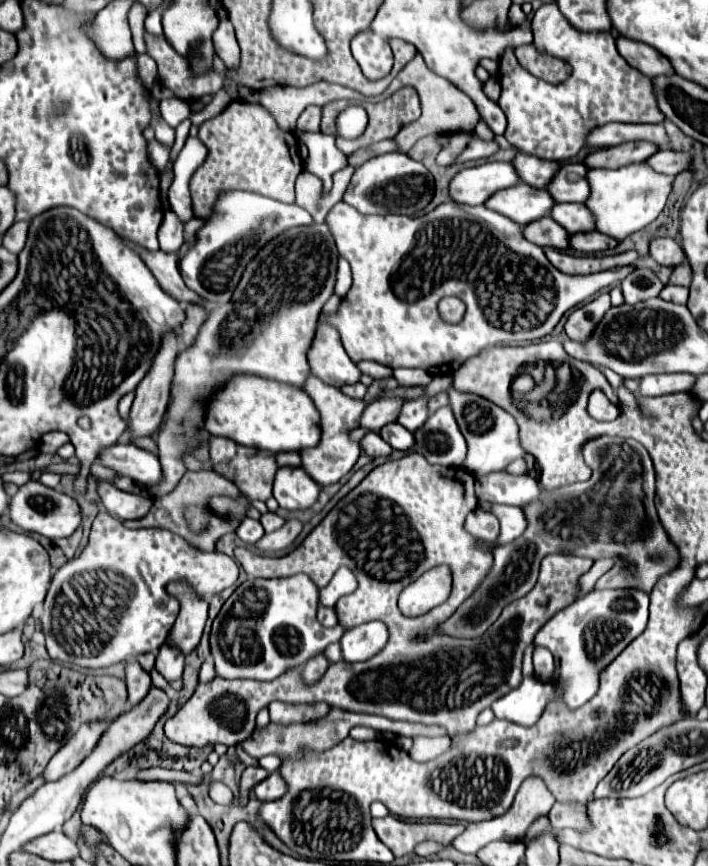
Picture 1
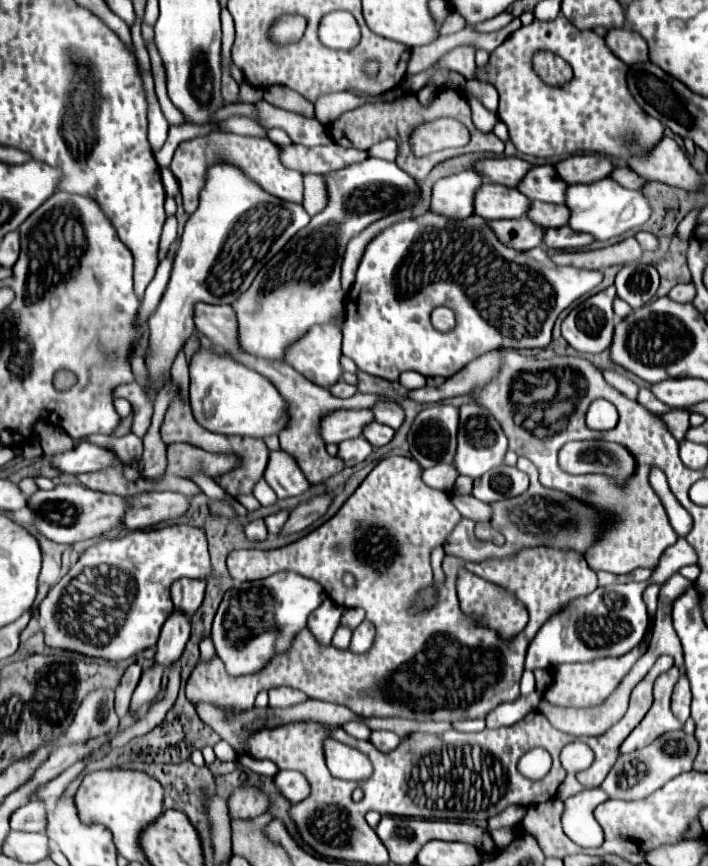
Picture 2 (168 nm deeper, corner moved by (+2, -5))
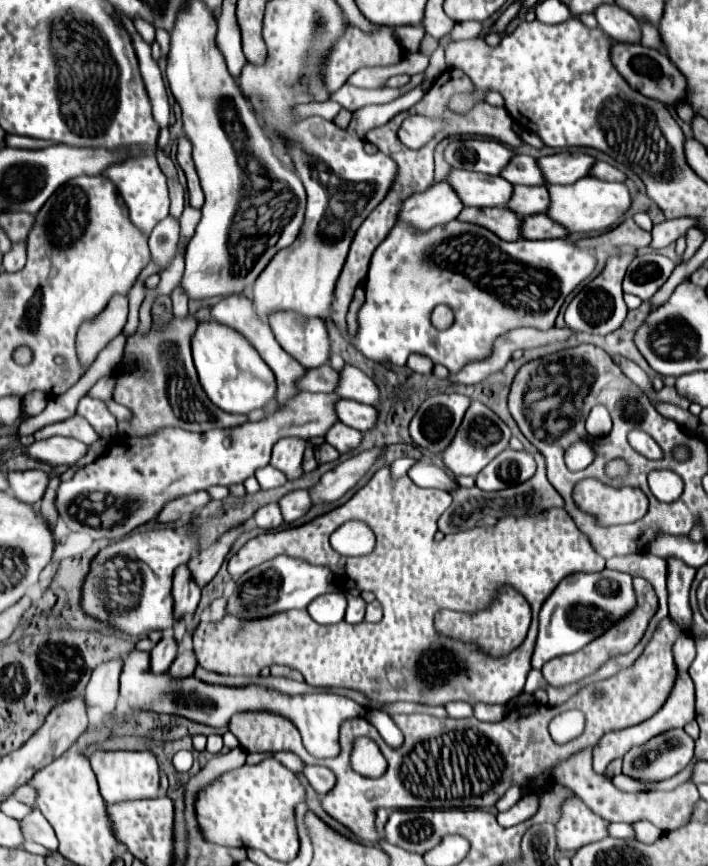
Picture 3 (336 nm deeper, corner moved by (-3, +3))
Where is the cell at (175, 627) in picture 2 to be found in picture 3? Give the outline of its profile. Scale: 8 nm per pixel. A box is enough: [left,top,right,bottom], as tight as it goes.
[173,565,201,619]

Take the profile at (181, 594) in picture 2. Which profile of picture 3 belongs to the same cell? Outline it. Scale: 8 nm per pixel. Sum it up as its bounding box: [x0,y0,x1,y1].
[187,525,243,587]

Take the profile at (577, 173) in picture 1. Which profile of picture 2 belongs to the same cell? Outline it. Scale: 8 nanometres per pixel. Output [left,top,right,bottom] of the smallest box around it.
[518,165,568,203]

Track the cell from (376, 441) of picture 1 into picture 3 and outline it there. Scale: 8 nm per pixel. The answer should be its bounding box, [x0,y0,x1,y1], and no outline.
[325,423,363,453]

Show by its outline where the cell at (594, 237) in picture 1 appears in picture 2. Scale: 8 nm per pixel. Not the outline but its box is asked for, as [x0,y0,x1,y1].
[544,227,592,251]

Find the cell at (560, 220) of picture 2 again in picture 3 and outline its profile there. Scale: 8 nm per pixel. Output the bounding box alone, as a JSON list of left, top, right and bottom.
[507,185,549,217]

